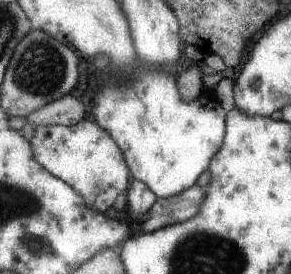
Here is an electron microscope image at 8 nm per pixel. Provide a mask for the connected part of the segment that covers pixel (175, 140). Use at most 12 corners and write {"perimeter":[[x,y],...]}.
{"perimeter":[[175,73],[99,88],[98,125],[158,198],[192,188],[225,143],[206,87]]}

